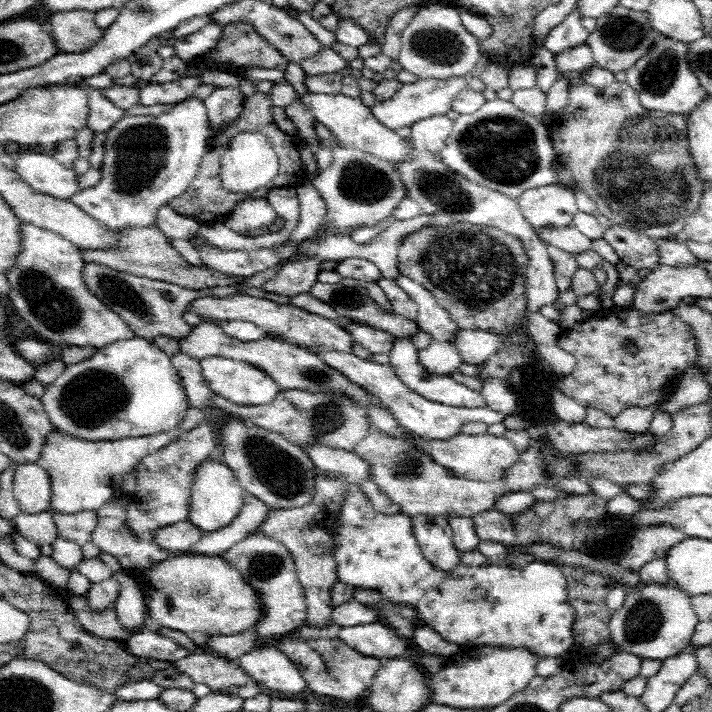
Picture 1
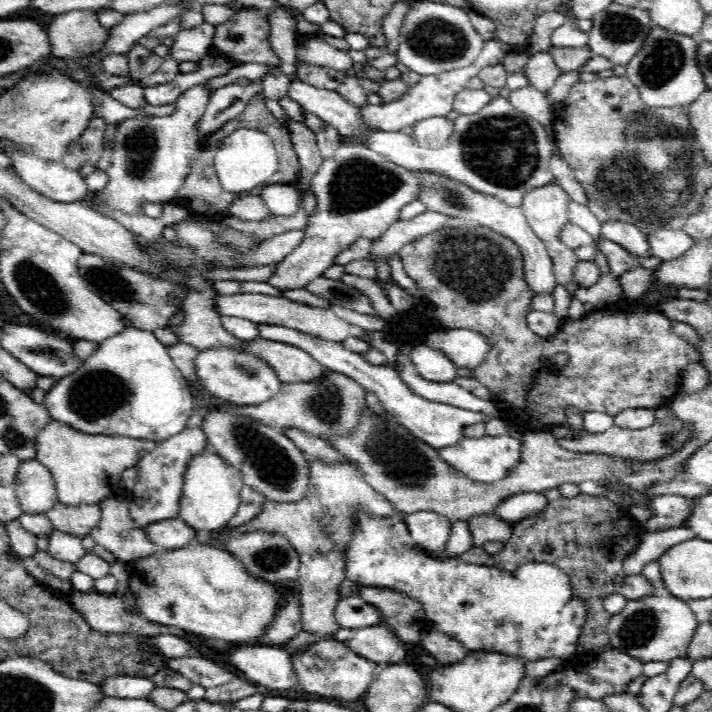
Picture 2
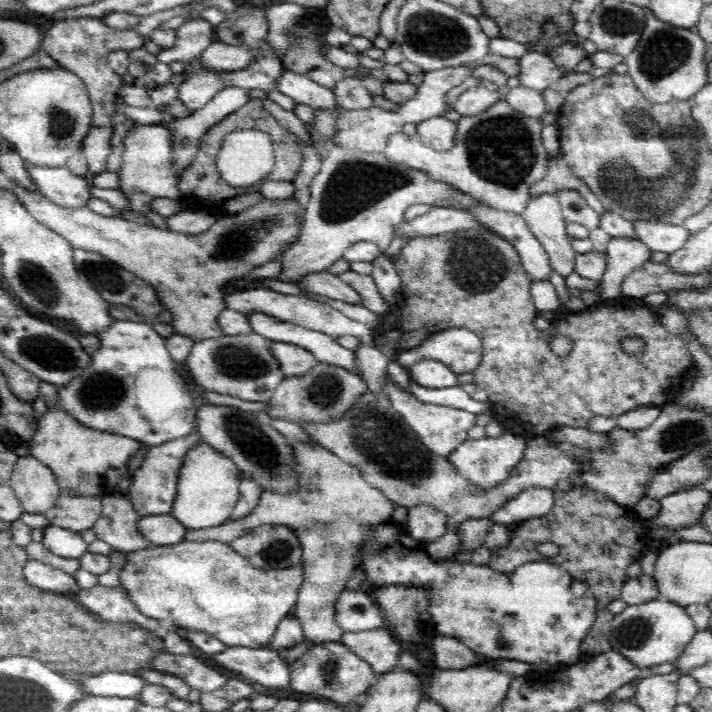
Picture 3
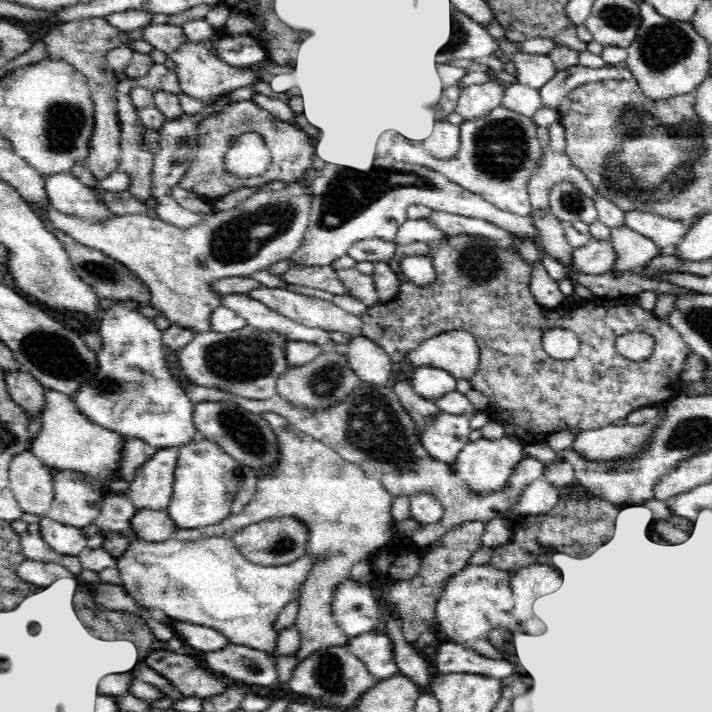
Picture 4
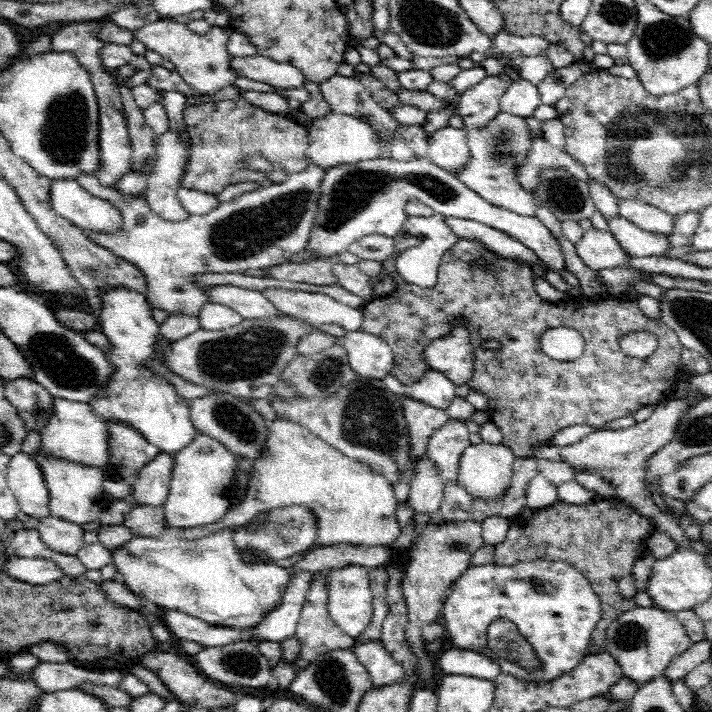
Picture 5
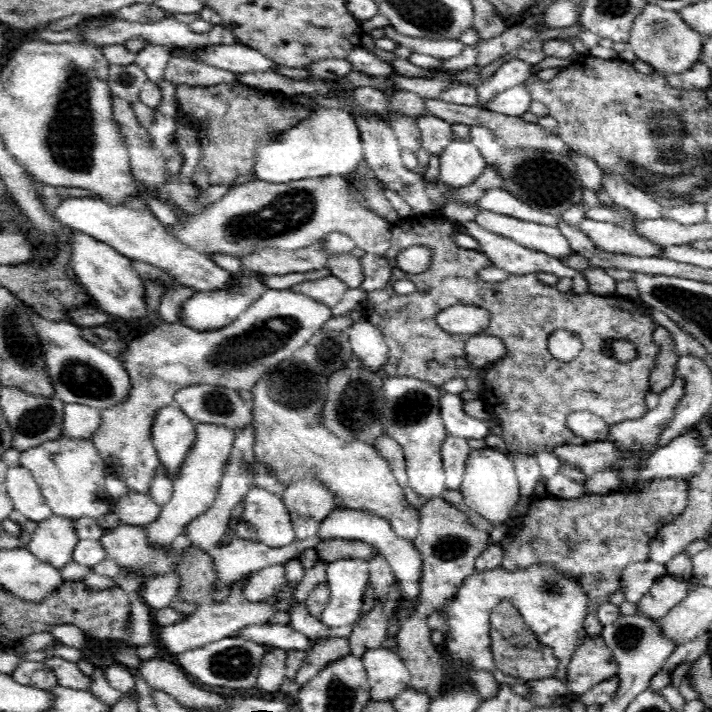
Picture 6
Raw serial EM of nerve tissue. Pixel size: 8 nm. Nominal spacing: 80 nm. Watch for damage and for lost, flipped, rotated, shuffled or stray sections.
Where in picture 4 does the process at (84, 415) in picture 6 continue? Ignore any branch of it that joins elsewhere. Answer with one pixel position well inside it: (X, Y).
(69, 441)

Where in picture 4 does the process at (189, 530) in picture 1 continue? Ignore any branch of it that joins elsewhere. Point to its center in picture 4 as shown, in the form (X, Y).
(150, 526)

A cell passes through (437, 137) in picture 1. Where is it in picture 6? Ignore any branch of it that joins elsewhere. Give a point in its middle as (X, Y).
(461, 164)

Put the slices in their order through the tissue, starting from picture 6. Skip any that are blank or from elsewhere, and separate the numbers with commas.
6, 5, 4, 3, 2, 1

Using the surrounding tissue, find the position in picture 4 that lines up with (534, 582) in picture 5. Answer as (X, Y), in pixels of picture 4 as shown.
(534, 582)

